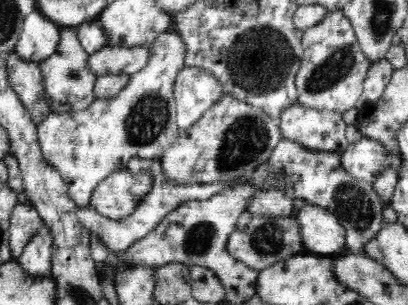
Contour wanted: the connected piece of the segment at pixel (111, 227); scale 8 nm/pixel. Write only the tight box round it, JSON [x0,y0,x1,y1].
[77,157,235,262]

